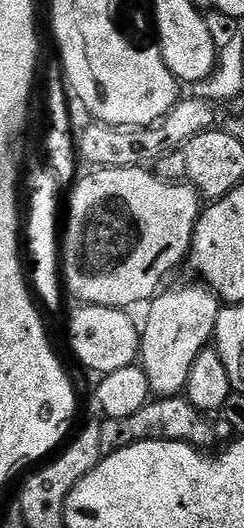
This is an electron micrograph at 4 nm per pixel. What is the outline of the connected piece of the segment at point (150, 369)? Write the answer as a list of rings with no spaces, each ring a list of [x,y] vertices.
[[[192,281],[182,287],[162,290],[148,304],[149,316],[143,319],[139,365],[147,373],[149,390],[154,396],[180,395],[191,377],[195,357],[210,346],[213,330],[223,306],[217,294],[204,282]]]

